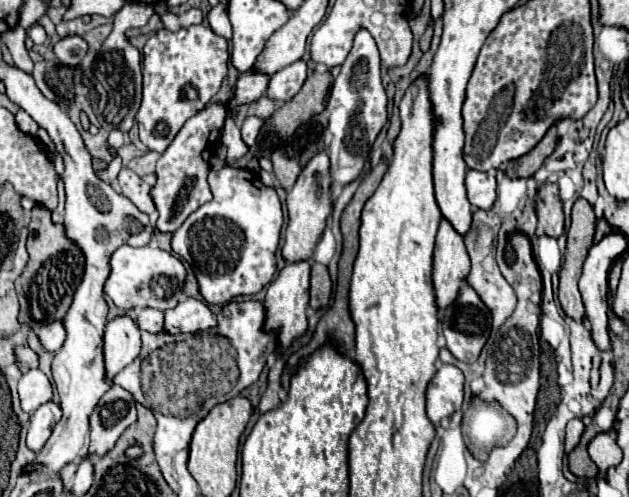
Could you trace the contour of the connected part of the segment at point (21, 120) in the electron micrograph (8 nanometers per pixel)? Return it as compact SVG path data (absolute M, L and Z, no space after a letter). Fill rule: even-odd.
M18 111L16 113L16 125L26 133L26 135L36 135L36 131L38 131L38 123L26 113L26 111Z

